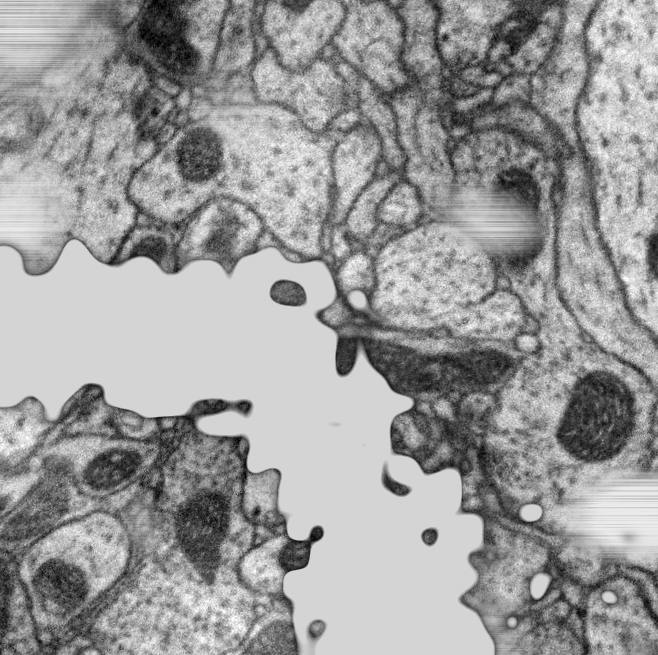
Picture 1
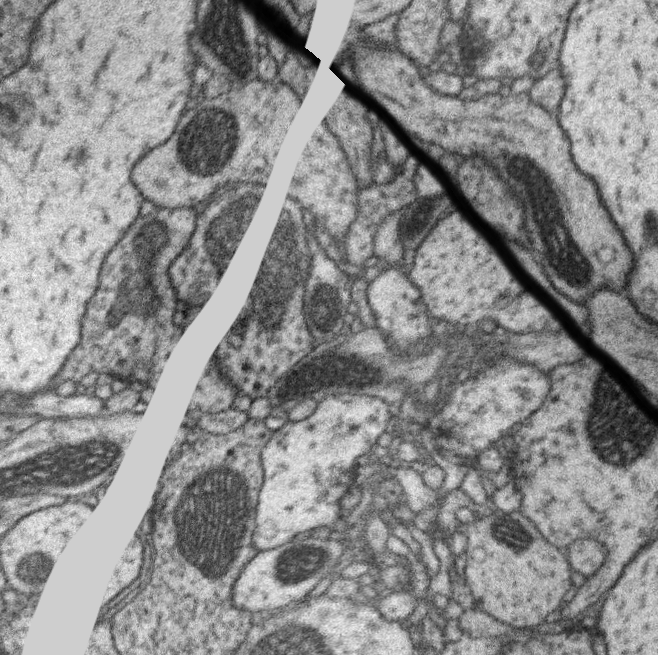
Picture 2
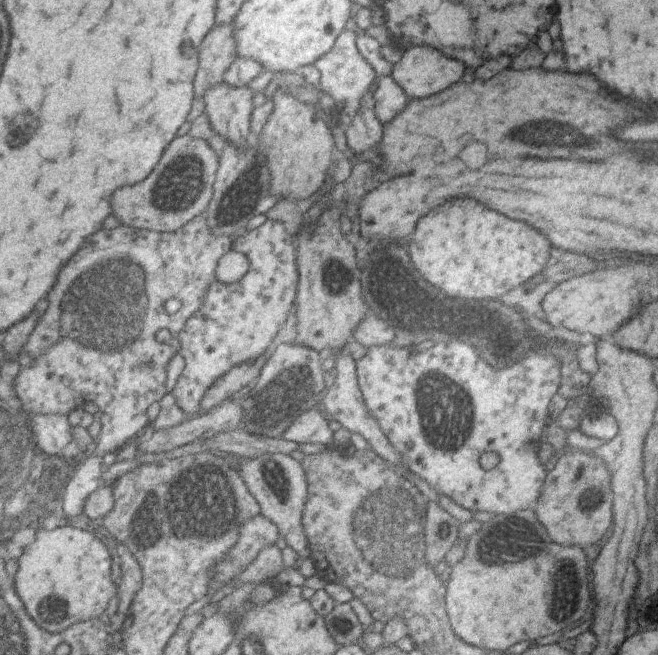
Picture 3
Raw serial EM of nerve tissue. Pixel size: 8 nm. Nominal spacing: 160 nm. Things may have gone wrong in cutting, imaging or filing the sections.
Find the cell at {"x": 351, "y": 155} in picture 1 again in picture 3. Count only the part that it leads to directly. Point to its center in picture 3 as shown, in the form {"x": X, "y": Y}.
{"x": 422, "y": 71}

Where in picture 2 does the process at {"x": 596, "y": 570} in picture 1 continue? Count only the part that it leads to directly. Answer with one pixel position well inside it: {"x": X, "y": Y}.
{"x": 587, "y": 557}

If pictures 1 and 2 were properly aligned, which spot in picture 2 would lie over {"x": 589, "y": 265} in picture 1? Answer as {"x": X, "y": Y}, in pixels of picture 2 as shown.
{"x": 581, "y": 279}

